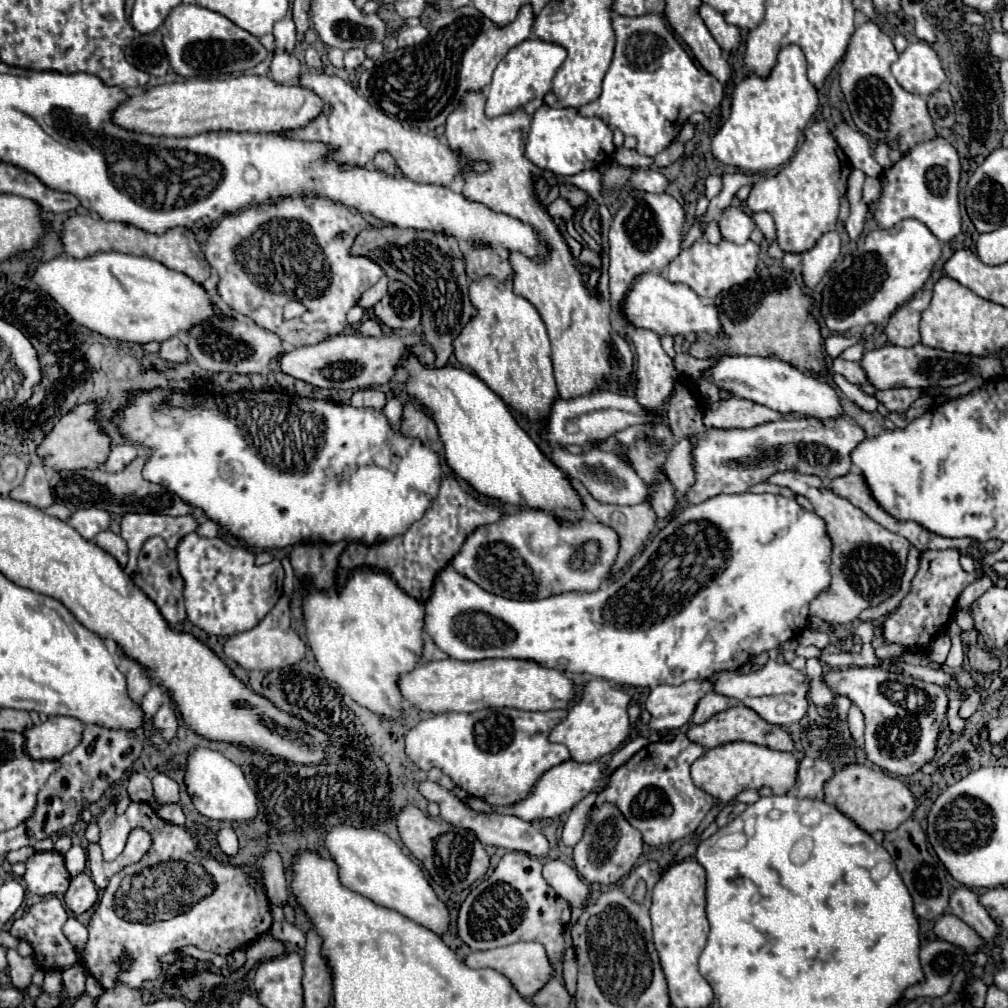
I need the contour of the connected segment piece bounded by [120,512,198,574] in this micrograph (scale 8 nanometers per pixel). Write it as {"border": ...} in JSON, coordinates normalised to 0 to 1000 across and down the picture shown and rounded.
{"border":[[[123,510],[121,512],[121,528],[119,532],[125,536],[129,546],[129,556],[125,560],[125,567],[133,569],[135,554],[141,540],[151,532],[161,532],[167,544],[175,544],[175,540],[188,528],[196,526],[196,518],[190,510],[185,512],[159,512],[159,510]]]}

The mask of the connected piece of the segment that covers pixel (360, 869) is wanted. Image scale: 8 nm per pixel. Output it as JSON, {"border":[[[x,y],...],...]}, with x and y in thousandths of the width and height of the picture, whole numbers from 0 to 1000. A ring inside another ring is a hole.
{"border":[[[337,817],[337,821],[329,821],[325,825],[325,829],[321,831],[321,839],[335,857],[337,875],[343,881],[367,891],[381,901],[397,905],[413,917],[423,919],[431,927],[440,927],[444,923],[444,899],[433,889],[417,859],[411,857],[385,829],[381,829],[379,825],[369,825],[365,821],[345,821]]]}

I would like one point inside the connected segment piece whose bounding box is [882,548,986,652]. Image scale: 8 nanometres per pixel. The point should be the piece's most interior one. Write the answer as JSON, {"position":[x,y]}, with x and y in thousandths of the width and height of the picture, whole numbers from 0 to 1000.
{"position":[918,607]}

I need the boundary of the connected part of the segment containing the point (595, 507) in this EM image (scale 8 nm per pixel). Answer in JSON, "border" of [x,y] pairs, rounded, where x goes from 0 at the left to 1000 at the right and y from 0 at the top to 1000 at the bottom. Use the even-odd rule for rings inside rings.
{"border":[[[567,476],[567,482],[575,488],[575,492],[579,496],[579,502],[583,506],[583,512],[589,514],[589,516],[593,516],[595,520],[601,520],[601,522],[609,524],[611,530],[615,532],[615,548],[613,548],[611,558],[609,558],[609,562],[607,562],[607,565],[603,569],[603,573],[607,573],[607,571],[611,571],[633,550],[633,546],[639,542],[639,538],[643,536],[643,532],[647,530],[647,524],[651,520],[651,510],[649,510],[649,504],[647,504],[647,492],[643,492],[637,500],[629,500],[629,502],[607,502],[607,500],[597,500],[593,496],[589,496],[583,490],[583,486],[573,476]]]}

